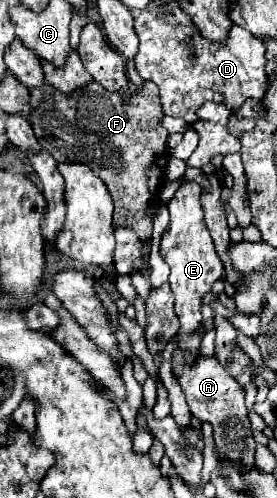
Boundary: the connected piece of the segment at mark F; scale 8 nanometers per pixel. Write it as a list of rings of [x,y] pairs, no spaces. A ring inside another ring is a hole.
[[[47,81],[43,85],[29,89],[29,123],[33,127],[33,133],[43,149],[47,149],[55,161],[69,161],[69,163],[85,163],[93,169],[93,173],[105,181],[113,203],[113,225],[127,225],[133,227],[139,235],[139,239],[149,239],[153,231],[153,221],[145,215],[147,205],[151,199],[157,197],[159,193],[159,183],[163,181],[165,175],[165,165],[167,165],[167,151],[165,151],[165,139],[167,131],[161,127],[159,119],[163,117],[161,103],[159,103],[159,91],[157,85],[151,81],[143,81],[143,85],[127,95],[121,95],[119,91],[109,91],[95,81],[87,83],[85,87],[71,91],[71,93],[61,93],[55,91],[55,87]]]

